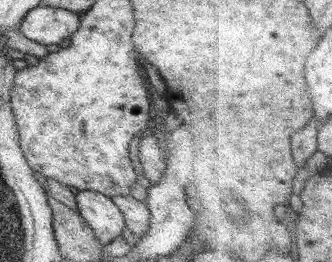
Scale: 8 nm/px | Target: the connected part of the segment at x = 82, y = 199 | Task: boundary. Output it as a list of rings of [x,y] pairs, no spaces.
[[[85,190],[77,192],[75,199],[77,199],[77,213],[87,221],[101,244],[109,244],[122,236],[125,217],[111,197]]]

